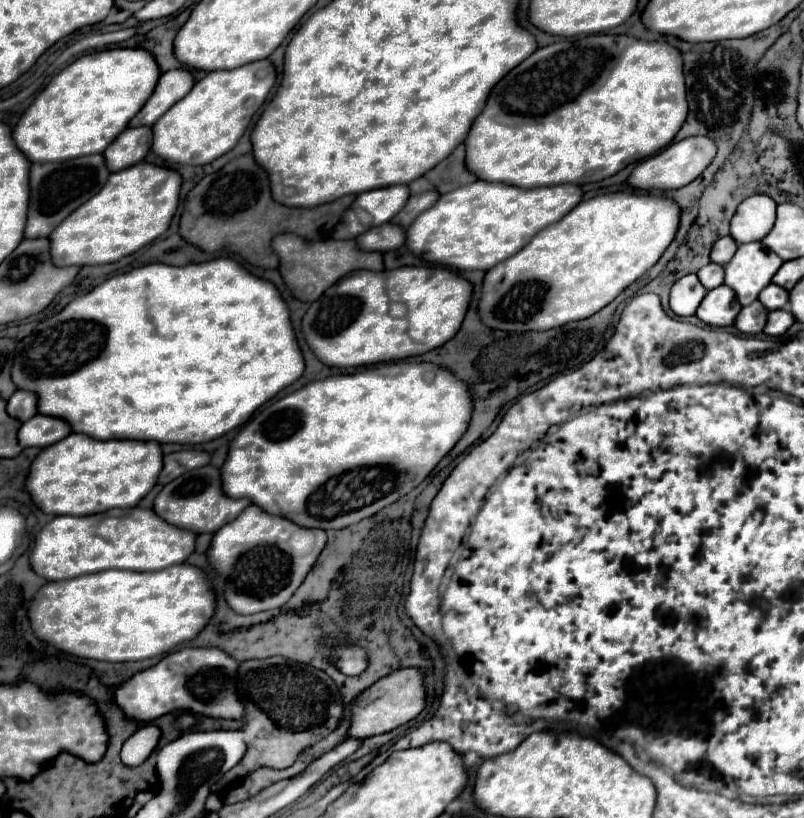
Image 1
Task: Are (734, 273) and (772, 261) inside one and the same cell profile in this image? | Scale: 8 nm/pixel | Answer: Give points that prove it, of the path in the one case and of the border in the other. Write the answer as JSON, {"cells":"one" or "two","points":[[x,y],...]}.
{"cells":"one","points":[[753,272]]}

